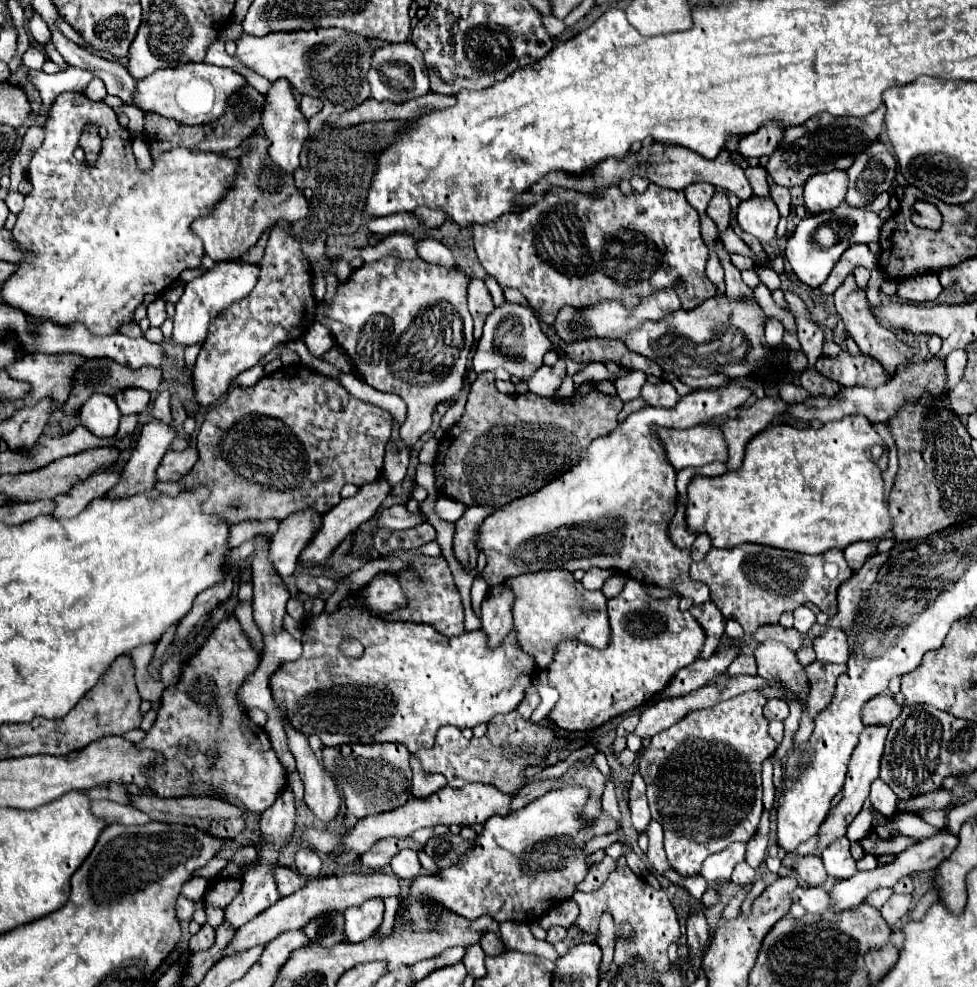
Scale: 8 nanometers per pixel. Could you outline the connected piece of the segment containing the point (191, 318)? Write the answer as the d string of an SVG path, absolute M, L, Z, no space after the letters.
M225 262L225 264L215 264L211 270L207 270L203 276L191 280L185 286L183 296L175 304L175 318L173 318L173 344L181 346L193 346L193 344L203 344L209 336L209 328L213 318L229 308L229 304L243 300L257 282L257 266L255 264L237 264L237 262Z

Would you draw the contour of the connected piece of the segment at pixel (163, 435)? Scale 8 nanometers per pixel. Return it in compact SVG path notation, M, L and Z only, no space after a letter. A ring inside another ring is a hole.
M151 420L141 428L139 440L133 448L129 462L123 468L121 482L113 486L107 494L111 498L119 496L133 496L141 492L149 492L155 488L157 466L161 464L165 452L171 448L173 440L177 438L177 430L161 420Z

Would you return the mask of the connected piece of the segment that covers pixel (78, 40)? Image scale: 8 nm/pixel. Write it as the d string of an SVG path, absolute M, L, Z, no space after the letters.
M59 18L59 22L57 22L59 29L69 40L75 42L77 45L81 47L89 47L89 44L84 41L79 33L77 33L67 22L65 22L62 18Z

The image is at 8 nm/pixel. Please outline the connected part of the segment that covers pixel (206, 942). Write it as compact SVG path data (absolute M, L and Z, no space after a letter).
M203 924L201 930L195 936L191 936L189 948L191 950L205 950L213 944L213 940L215 940L215 928L209 926L209 924Z

